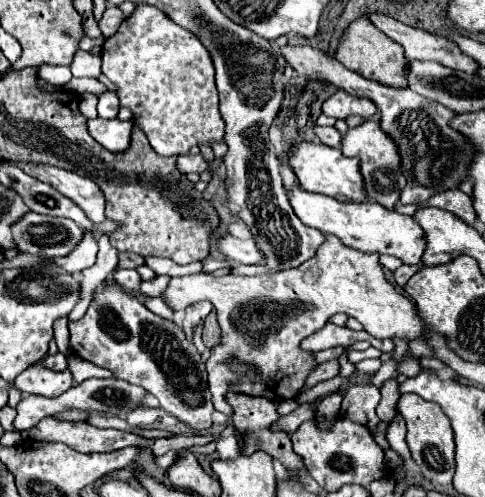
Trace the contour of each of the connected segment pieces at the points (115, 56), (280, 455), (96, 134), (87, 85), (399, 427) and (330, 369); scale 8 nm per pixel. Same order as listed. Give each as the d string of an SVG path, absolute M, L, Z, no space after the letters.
M140 4L118 32L102 46L102 72L118 86L120 104L134 112L132 122L144 130L150 146L160 156L186 154L192 146L212 144L224 138L224 120L218 110L214 64L210 52L186 28L172 22L160 8Z
M228 394L228 402L234 408L234 416L232 416L232 424L236 426L238 432L248 432L248 438L244 440L242 450L244 452L256 452L256 450L264 450L268 452L272 458L278 458L290 472L298 474L298 470L304 466L302 458L294 452L290 436L284 432L272 432L270 426L278 420L278 412L276 412L276 402L270 402L266 398L252 398L252 396L242 396L242 394Z
M94 118L94 120L88 120L88 130L90 130L90 136L110 152L124 152L130 144L132 122Z
M72 78L64 88L70 90L70 92L76 92L76 94L92 92L94 96L100 96L100 92L106 92L108 90L102 82L98 82L94 78Z
M400 412L396 414L396 418L390 422L390 428L386 432L386 438L390 442L390 448L396 450L404 462L409 462L411 460L411 454L408 452L408 446L406 446L406 426L404 426L404 418L400 416Z
M330 360L330 362L318 364L318 368L308 376L304 390L308 390L310 386L314 386L314 384L318 384L318 382L324 382L324 380L328 380L328 378L334 378L338 372L340 372L338 360Z

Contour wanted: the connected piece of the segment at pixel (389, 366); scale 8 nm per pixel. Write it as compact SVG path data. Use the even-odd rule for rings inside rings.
M390 358L386 364L382 364L382 368L374 374L370 384L380 390L384 386L384 382L390 380L390 378L398 378L398 362L394 358Z

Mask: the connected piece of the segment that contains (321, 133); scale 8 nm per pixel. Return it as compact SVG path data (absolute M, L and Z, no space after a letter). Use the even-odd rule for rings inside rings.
M314 126L314 134L318 136L318 140L326 146L332 148L340 148L340 132L336 128L324 128L324 126Z

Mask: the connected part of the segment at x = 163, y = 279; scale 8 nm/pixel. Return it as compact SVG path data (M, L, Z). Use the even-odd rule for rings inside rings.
M156 276L152 282L142 282L142 294L146 296L162 296L166 284L168 284L168 276Z

